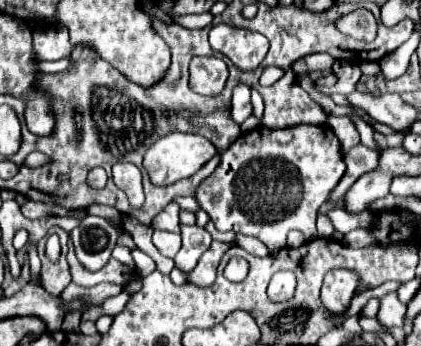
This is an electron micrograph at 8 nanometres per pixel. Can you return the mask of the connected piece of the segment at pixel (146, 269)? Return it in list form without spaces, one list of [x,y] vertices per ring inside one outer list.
[[[133,248],[131,250],[131,256],[133,256],[133,262],[135,262],[135,268],[141,276],[145,274],[151,274],[155,270],[155,262],[151,260],[151,256],[147,256],[145,252],[141,252],[139,248]]]

